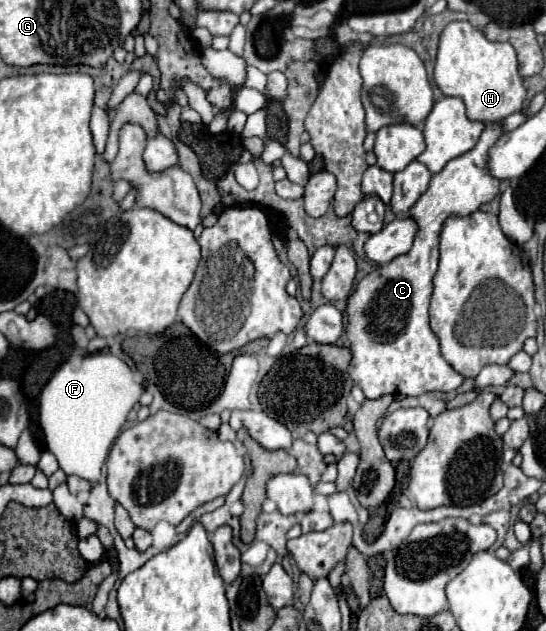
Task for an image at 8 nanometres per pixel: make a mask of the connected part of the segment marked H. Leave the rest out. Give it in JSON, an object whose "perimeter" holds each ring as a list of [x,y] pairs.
{"perimeter":[[[469,21],[449,23],[441,37],[435,59],[435,83],[447,97],[459,97],[471,121],[497,123],[511,113],[519,113],[525,101],[523,77],[517,73],[517,55],[509,43],[489,41],[483,31]]]}

